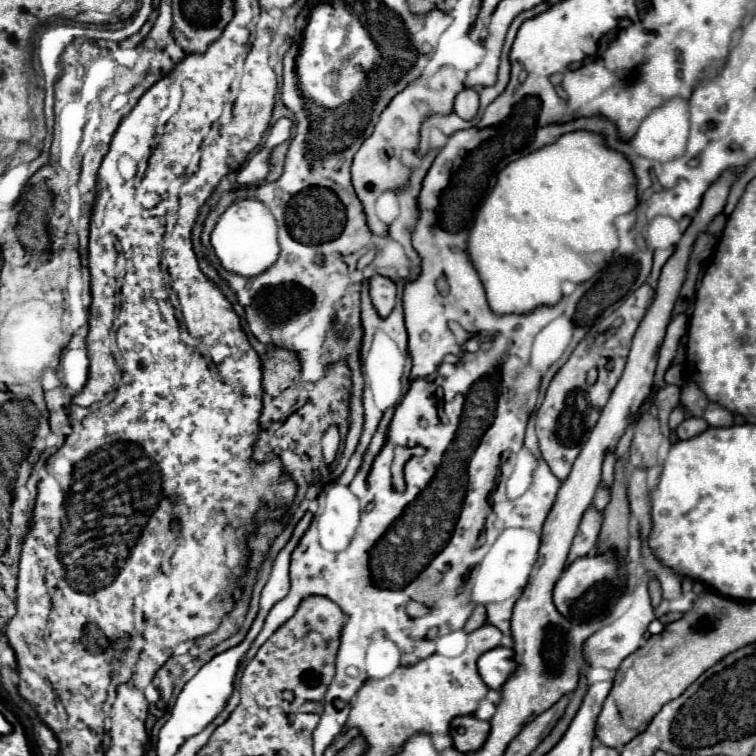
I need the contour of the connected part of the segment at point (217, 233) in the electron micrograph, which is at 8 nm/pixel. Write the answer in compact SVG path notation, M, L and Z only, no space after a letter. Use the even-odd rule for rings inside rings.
M253 197L233 201L225 209L225 213L219 217L219 221L211 231L211 245L225 271L247 279L253 279L265 273L279 259L279 253L281 253L277 221L273 219L273 213L269 211L269 207L265 207L265 203Z

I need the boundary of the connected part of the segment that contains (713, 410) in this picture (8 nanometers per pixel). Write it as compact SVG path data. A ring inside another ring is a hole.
M709 403L705 413L703 413L703 419L711 425L711 427L729 427L733 425L733 413L727 411L725 407L721 407L719 403Z

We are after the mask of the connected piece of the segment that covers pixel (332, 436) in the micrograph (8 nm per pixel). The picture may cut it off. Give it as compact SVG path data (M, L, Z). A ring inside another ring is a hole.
M329 427L327 433L323 435L323 459L327 465L335 459L337 447L339 447L339 431L337 427Z

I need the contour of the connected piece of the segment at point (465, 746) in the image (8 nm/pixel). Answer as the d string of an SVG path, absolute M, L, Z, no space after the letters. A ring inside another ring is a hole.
M471 715L465 717L455 717L451 721L451 739L453 739L453 747L461 753L473 753L477 751L489 733L489 723L487 721L479 721Z

